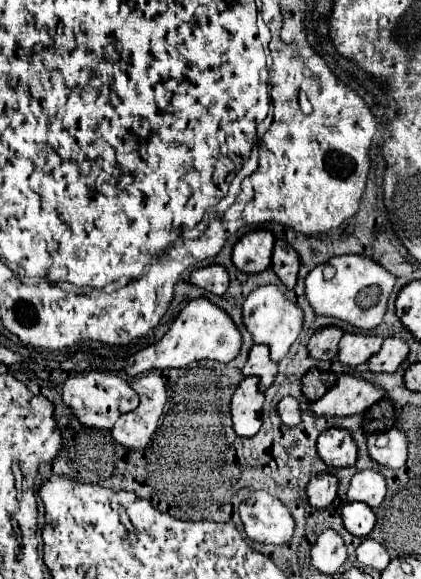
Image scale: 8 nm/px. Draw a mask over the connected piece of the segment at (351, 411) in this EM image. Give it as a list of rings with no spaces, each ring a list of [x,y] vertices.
[[[342,375],[322,399],[310,403],[310,413],[318,417],[346,417],[346,415],[360,415],[370,405],[374,405],[378,399],[382,399],[382,393],[372,383]]]

